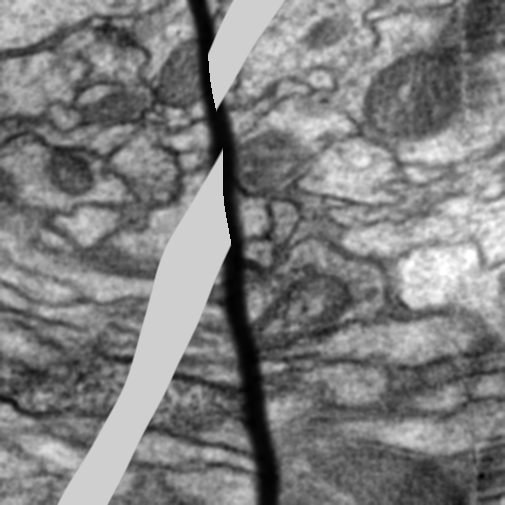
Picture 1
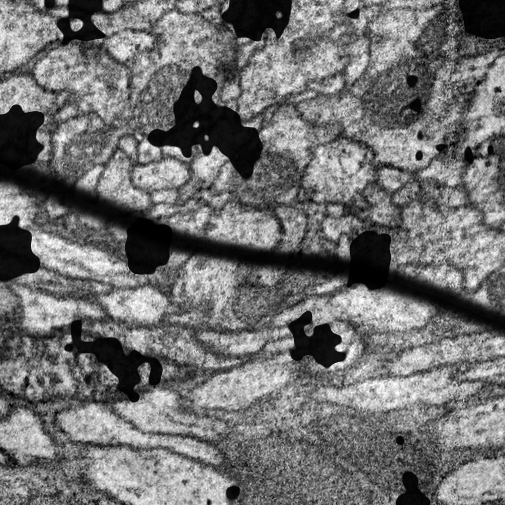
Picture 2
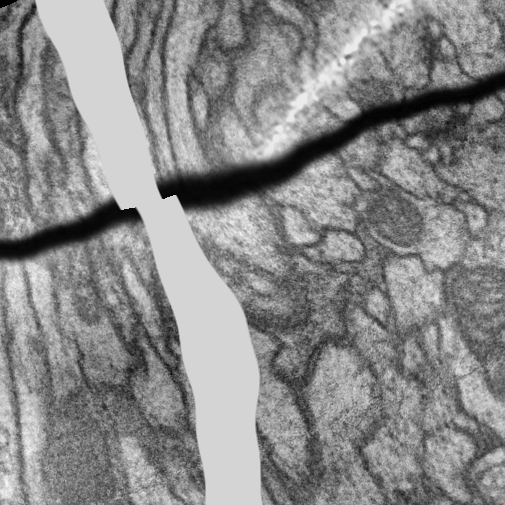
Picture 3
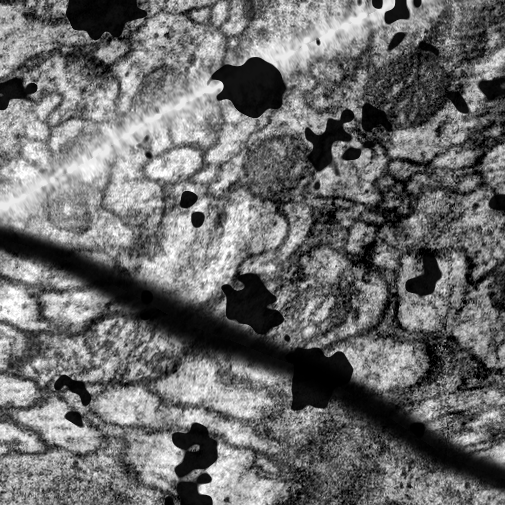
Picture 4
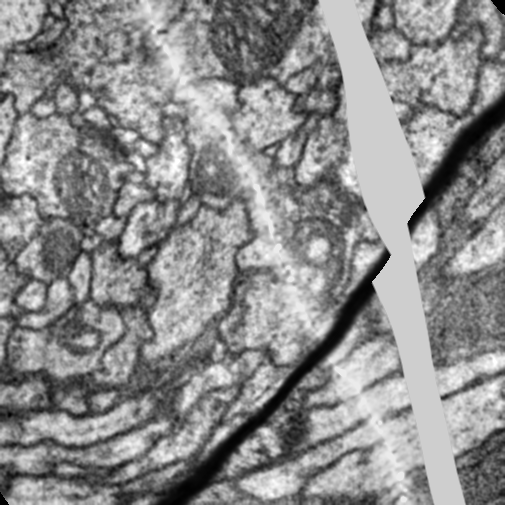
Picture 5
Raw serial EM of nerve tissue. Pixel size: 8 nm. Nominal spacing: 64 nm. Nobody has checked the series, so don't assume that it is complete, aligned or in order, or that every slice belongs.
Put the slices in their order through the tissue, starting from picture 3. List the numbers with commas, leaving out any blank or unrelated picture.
3, 5, 1, 4, 2

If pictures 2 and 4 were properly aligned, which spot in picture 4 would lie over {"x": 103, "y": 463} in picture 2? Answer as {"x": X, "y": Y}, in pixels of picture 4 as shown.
{"x": 120, "y": 442}

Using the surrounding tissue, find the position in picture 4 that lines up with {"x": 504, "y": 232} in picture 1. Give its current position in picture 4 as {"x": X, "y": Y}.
{"x": 488, "y": 231}

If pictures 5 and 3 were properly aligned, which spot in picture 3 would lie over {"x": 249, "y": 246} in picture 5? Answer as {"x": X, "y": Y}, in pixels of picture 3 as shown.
{"x": 308, "y": 225}

